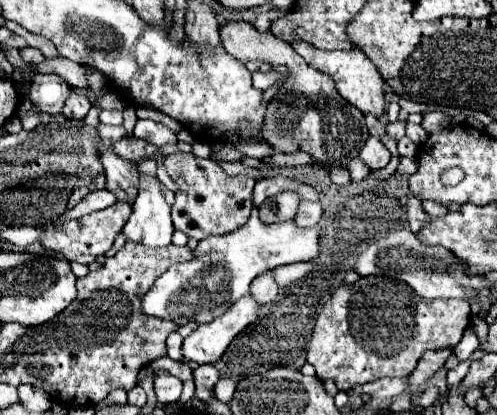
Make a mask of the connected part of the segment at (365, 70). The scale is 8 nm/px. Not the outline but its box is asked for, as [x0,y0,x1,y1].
[292,41,386,117]

